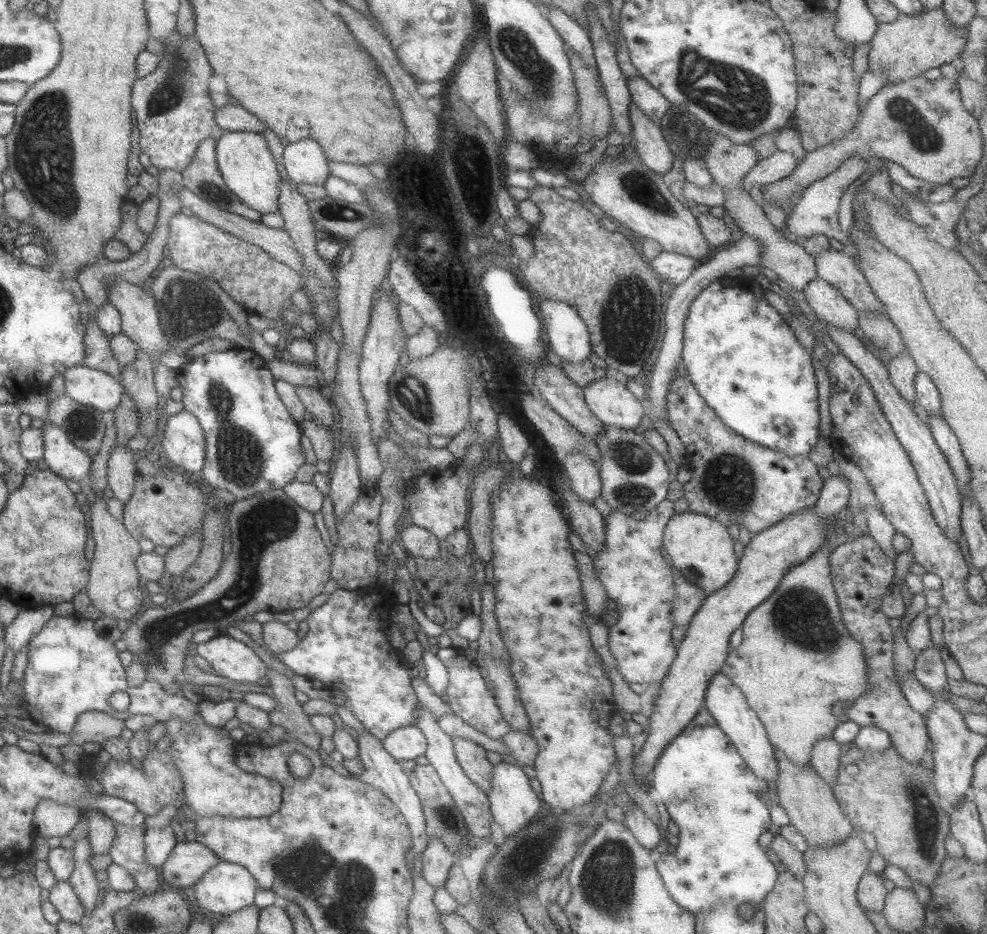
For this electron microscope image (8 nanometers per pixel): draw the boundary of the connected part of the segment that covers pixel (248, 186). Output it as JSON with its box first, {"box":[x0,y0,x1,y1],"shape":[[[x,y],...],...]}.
{"box":[216,130,280,215],"shape":[[[223,130],[216,143],[216,159],[227,187],[240,199],[240,202],[256,209],[262,215],[279,210],[280,175],[277,162],[262,133]]]}

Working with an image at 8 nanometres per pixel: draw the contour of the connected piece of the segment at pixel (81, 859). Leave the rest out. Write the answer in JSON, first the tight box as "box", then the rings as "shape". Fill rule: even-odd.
{"box":[67,836,103,914],"shape":[[[81,836],[75,840],[73,855],[75,869],[67,881],[72,885],[73,891],[80,899],[85,914],[92,914],[103,891],[98,888],[100,881],[96,879],[95,870],[89,865],[89,858],[94,854],[91,851],[88,836]]]}

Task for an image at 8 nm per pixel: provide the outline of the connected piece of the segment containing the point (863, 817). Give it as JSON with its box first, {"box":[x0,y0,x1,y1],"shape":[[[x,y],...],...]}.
{"box":[832,741,952,887],"shape":[[[852,741],[841,744],[841,759],[837,771],[838,780],[832,790],[853,830],[863,830],[873,834],[877,840],[877,851],[888,863],[905,870],[917,884],[924,884],[927,887],[933,885],[940,874],[941,862],[948,856],[945,840],[951,834],[948,814],[952,808],[934,790],[933,770],[928,769],[924,761],[922,763],[906,761],[893,742],[883,753],[875,755],[859,749]]]}

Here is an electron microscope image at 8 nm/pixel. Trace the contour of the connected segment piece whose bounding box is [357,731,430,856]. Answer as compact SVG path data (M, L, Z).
M364 731L358 735L358 750L357 756L362 761L364 770L358 775L361 781L372 785L372 788L380 790L387 798L390 798L400 812L404 815L406 822L411 830L413 838L413 852L416 856L422 856L423 850L426 848L428 839L427 824L425 814L421 805L421 801L417 793L412 788L409 773L404 771L397 761L385 748L383 742L378 737L375 737L370 731Z

